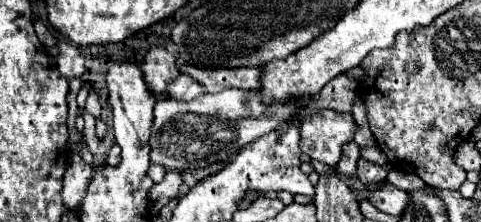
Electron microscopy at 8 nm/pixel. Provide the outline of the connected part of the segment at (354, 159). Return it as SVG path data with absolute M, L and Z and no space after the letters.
M354 141L346 143L342 147L342 157L340 163L336 165L336 171L346 175L346 177L354 177L356 175L356 167L358 167L358 159L360 159L360 149Z

